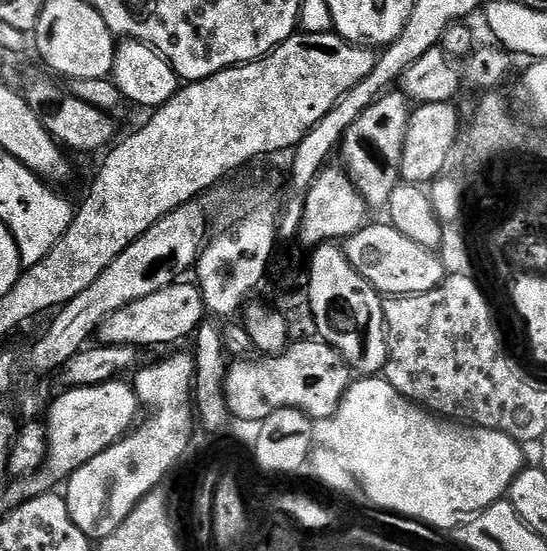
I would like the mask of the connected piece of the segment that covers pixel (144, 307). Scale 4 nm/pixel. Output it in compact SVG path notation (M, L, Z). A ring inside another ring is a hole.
M180 281L149 297L141 297L103 321L97 335L104 344L133 345L140 349L163 347L166 343L190 340L205 322L203 295L194 282Z

